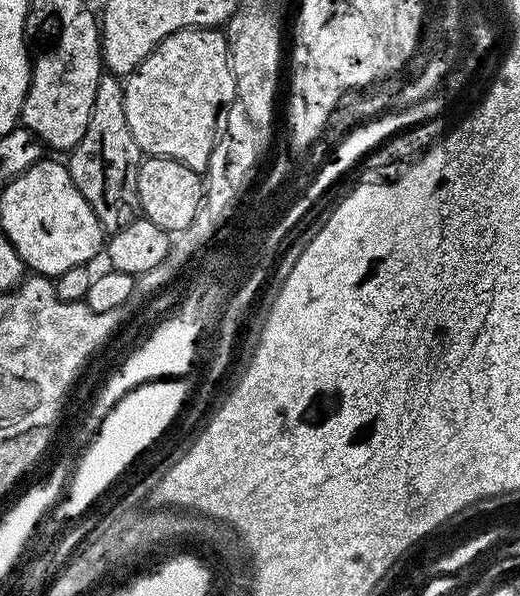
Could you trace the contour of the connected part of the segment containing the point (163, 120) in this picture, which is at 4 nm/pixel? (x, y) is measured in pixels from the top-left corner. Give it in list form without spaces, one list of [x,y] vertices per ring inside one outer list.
[[[211,27],[176,31],[124,80],[125,112],[131,137],[146,156],[174,159],[187,169],[205,173],[219,134],[217,114],[237,98],[224,34]]]

